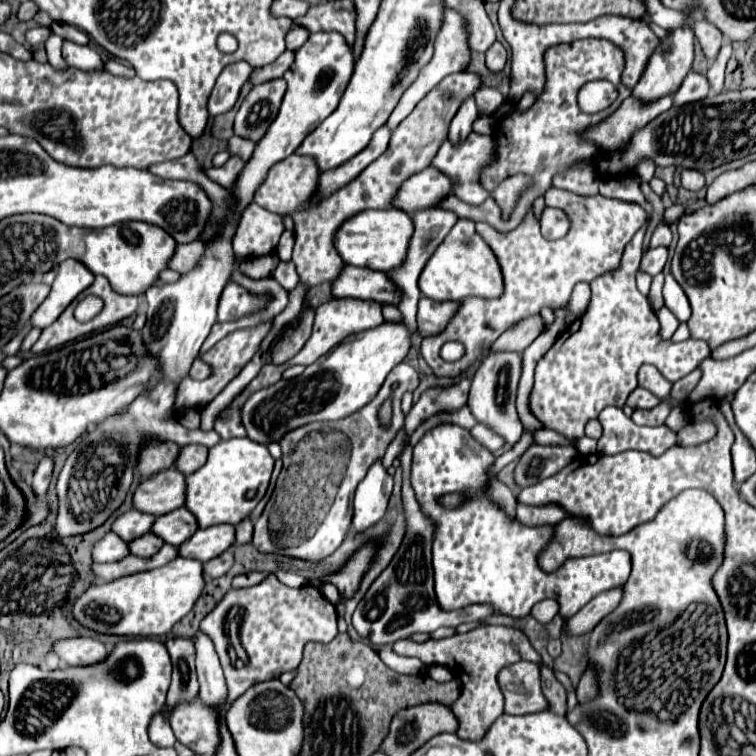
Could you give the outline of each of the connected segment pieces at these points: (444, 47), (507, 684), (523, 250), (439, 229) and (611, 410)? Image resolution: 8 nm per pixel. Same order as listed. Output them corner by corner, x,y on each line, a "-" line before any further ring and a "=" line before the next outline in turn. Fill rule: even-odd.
445,8
443,24
441,24
441,30
439,30
439,34
437,34
437,38
435,38
435,54
433,54
431,62
429,62
427,66
423,66
423,70
419,72
417,80
403,92
403,96
401,96
401,100
399,100
399,104
397,104
397,108
393,110
393,114
391,114
389,120
387,120
387,122
389,122
389,124
387,124
389,128
395,128
401,120
405,120
405,118
413,112
413,108
425,98
425,94
429,94
429,90
433,90
445,76
467,70
467,66
469,66
469,62
471,62
471,50
469,50
467,40
469,40
467,20
465,20
457,10
=
517,662
499,672
497,682
505,696
507,714
531,714
549,708
541,694
539,670
541,664
537,662
=
563,190
563,210
571,214
571,230
565,234
565,238
559,240
545,240
541,236
540,225
532,208
525,220
517,226
517,230
507,234
501,234
493,226
483,222
475,224
479,236
489,244
489,248
499,260
507,290
499,298
491,300
465,298
463,306
449,322
445,332
423,338
421,354
437,376
459,376
475,358
483,354
483,348
493,344
509,326
531,314
537,314
541,306
565,306
577,282
591,282
601,274
617,270
627,242
631,242
633,234
645,224
647,218
646,212
638,204
611,200
603,196
583,198
567,190
-
575,216
579,216
579,220
575,220
-
447,340
461,342
467,354
463,354
463,358
457,362
445,362
439,356
439,348
=
435,206
431,208
425,208
425,210
417,210
413,214
413,224
415,224
415,232
413,232
413,238
411,238
411,246
407,250
407,258
403,262
403,266
399,266
399,270
389,270
387,274
391,274
391,278
395,278
395,282
399,282
399,286
403,286
403,302
399,302
399,312
403,314
403,320
407,322
407,326
415,332
417,330
417,322
415,322
415,316
417,316
417,302
421,298
421,292
417,288
417,278
423,270
423,266
427,264
429,256
435,252
435,248
445,240
445,236
449,234
449,230
455,226
457,222
457,216
453,212
445,212
445,210
437,210
=
607,406
599,414
603,426
603,436
597,442
599,454
619,454
625,450
641,450
653,456
661,456
677,442
677,434
661,425
659,427
641,427
631,422
621,408

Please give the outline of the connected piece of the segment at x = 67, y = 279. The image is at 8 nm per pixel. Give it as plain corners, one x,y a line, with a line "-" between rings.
65,260
57,270
51,294
31,316
31,324
35,328
47,328
83,290
87,290
93,284
93,280
95,276
89,270
85,270
81,262

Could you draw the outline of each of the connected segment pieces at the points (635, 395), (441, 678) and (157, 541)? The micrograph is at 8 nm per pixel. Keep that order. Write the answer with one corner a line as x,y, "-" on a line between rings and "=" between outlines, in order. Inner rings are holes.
635,388
627,398
627,404
633,410
637,410
637,408
647,408
649,410
649,408
655,408
659,402
661,400
655,398
655,394
651,394
649,390
643,390
643,388
=
437,664
429,666
427,672
429,672
429,676
431,676
433,680
437,680
437,682
449,682
449,680
453,678
453,674
451,674
449,668
445,668
445,666
437,666
=
143,534
139,538
135,538
135,542
127,542
127,548
131,554
141,556
141,558
151,558
153,554
157,554
161,550
165,542
161,538
157,538
155,534

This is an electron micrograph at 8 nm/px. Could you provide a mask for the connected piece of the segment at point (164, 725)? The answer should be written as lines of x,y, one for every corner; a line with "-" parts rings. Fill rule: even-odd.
157,714
155,718
151,718
151,726
149,726
149,738
155,746
165,748
165,746
173,746
175,744
175,736
173,730
169,726
169,722
163,718
163,714

